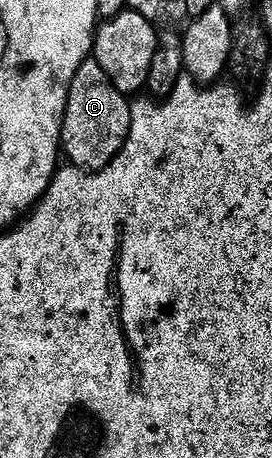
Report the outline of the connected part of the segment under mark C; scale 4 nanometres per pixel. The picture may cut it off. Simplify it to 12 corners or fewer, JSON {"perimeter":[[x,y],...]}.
{"perimeter":[[101,65],[77,67],[61,149],[104,169],[127,142],[132,102]]}

